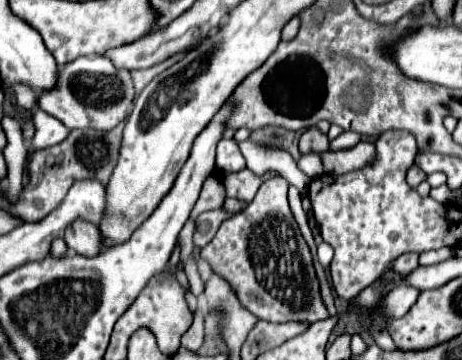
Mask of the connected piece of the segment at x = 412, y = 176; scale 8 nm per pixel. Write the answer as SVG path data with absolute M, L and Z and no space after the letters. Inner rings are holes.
M413 164L411 170L407 172L407 182L409 182L413 188L417 188L417 186L425 180L425 176L427 176L427 174L425 174L417 164Z

